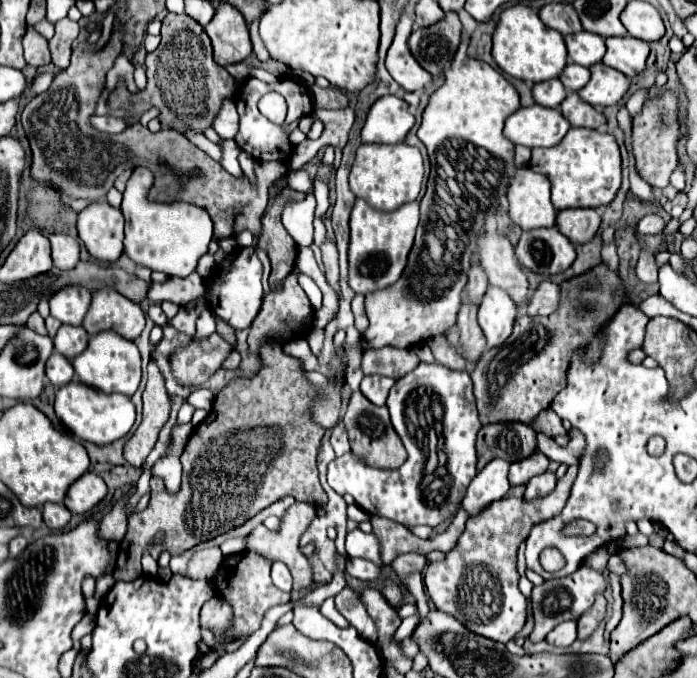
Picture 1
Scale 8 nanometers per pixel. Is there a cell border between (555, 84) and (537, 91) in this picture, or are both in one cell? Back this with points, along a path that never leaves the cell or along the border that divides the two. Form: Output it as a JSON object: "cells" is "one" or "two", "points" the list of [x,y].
{"cells":"one","points":[[548,99]]}

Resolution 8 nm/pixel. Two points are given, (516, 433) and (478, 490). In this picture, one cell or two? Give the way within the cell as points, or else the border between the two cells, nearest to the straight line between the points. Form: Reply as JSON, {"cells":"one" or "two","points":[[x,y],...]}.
{"cells":"two","points":[[477,471],[482,471],[486,464],[489,464],[492,460],[495,459],[507,460],[511,463]]}

